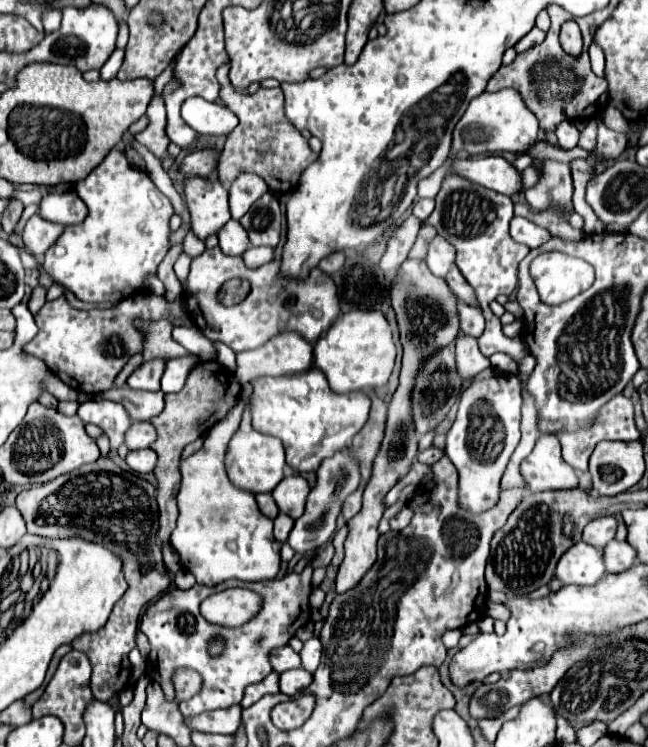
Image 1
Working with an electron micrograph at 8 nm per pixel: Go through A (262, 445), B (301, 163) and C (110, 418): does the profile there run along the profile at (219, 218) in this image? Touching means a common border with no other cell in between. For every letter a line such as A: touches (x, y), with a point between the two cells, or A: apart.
A: apart
B: touches (221, 183)
C: apart

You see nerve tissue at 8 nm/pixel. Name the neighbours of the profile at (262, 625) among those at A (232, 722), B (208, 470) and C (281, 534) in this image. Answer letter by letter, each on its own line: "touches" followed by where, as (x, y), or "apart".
A: touches (212, 710)
B: touches (229, 579)
C: apart

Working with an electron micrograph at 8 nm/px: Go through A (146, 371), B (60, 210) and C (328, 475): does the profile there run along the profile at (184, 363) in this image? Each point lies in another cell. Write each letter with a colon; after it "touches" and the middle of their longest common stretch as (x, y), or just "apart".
A: touches (162, 374)
B: apart
C: apart

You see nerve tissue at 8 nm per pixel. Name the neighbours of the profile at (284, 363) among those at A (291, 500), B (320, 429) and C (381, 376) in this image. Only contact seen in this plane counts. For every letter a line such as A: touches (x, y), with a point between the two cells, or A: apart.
A: apart
B: touches (281, 375)
C: touches (312, 355)

